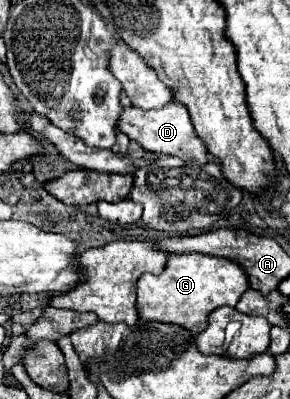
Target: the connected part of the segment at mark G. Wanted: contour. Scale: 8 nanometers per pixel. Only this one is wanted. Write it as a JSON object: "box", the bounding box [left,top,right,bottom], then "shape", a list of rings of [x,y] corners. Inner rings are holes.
{"box":[137,254,249,334],"shape":[[[169,254],[169,262],[163,270],[163,274],[143,274],[137,282],[137,308],[143,320],[157,320],[157,322],[177,322],[191,330],[193,334],[199,334],[209,324],[209,314],[215,308],[221,306],[235,306],[239,296],[249,288],[247,274],[243,268],[239,268],[237,262],[229,258],[219,256],[207,256],[207,254]]]}

